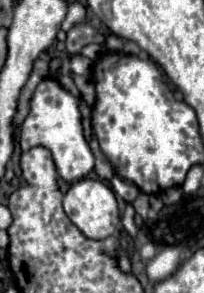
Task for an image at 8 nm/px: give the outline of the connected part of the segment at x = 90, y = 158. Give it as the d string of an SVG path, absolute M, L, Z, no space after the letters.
M44 79L30 101L30 113L20 125L20 147L22 151L28 151L36 145L42 145L50 149L58 175L68 181L80 181L84 179L92 169L94 169L94 153L84 137L84 127L82 127L82 113L80 113L80 99L68 93L66 89L60 87L56 79Z

